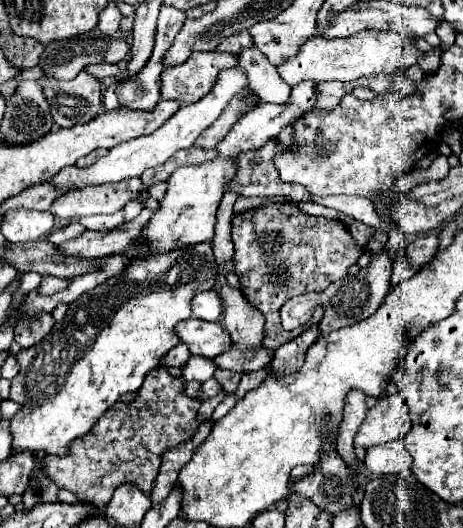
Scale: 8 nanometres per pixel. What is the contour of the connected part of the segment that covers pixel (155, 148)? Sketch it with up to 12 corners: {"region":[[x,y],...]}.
{"region":[[222,70],[212,94],[180,106],[156,132],[112,148],[50,182],[84,188],[142,176],[194,146],[248,76]]}

